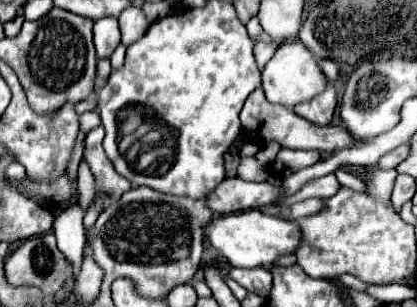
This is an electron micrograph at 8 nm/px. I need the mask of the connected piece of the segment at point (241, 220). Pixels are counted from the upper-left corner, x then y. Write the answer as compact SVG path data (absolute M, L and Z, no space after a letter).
M258 209L234 215L214 215L204 229L208 245L214 247L232 267L270 267L278 257L294 253L300 243L300 227L296 221L272 217Z

